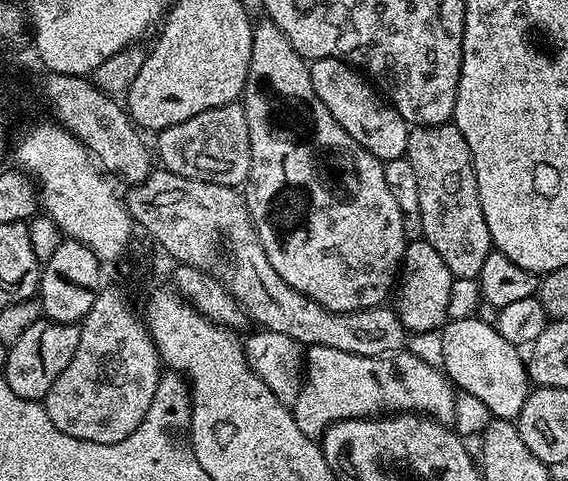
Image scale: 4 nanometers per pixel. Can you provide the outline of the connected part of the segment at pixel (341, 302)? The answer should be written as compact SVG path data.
M267 17L257 20L252 30L252 43L250 55L250 71L246 75L246 87L242 104L246 115L246 127L250 127L250 171L246 188L243 190L244 202L248 204L248 214L252 217L252 225L256 229L258 239L266 251L266 259L270 259L270 267L294 287L303 297L309 297L318 302L322 307L326 307L332 313L353 313L369 309L375 305L384 305L389 300L394 286L397 284L398 274L401 270L401 261L404 255L406 236L404 237L404 213L400 210L400 201L396 198L396 193L392 190L392 185L388 182L388 177L384 174L385 162L380 161L362 143L346 135L342 128L342 123L326 111L326 103L318 99L314 91L314 83L310 79L309 62L298 51L294 51L289 39L283 35L281 29Z

